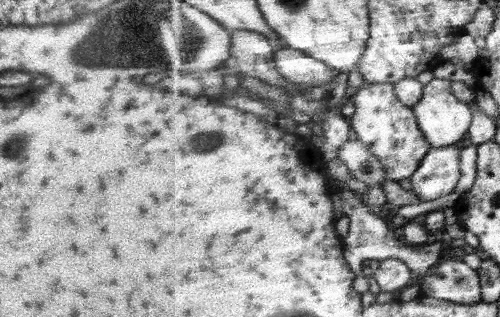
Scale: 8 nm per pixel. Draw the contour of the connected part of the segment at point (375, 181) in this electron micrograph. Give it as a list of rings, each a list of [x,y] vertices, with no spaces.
[[[356,137],[346,141],[344,146],[340,147],[340,160],[346,162],[354,179],[370,185],[368,191],[370,208],[378,210],[384,204],[388,204],[388,196],[382,188],[388,180],[388,174],[384,164],[368,143]]]

